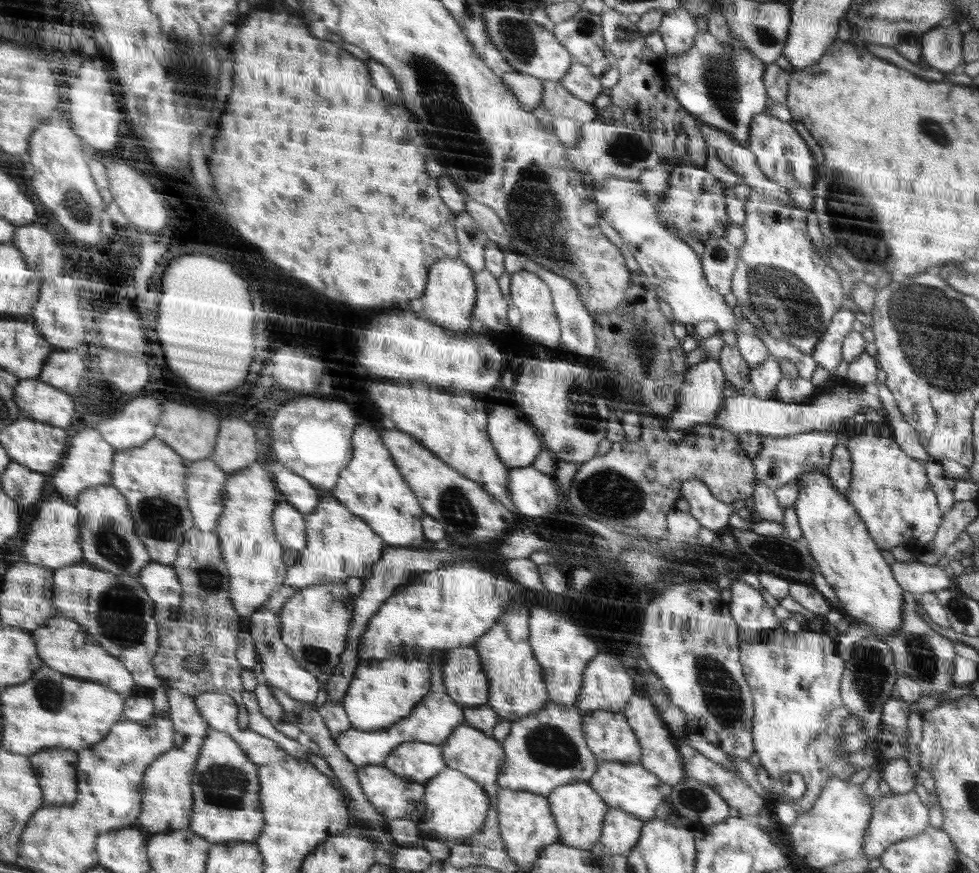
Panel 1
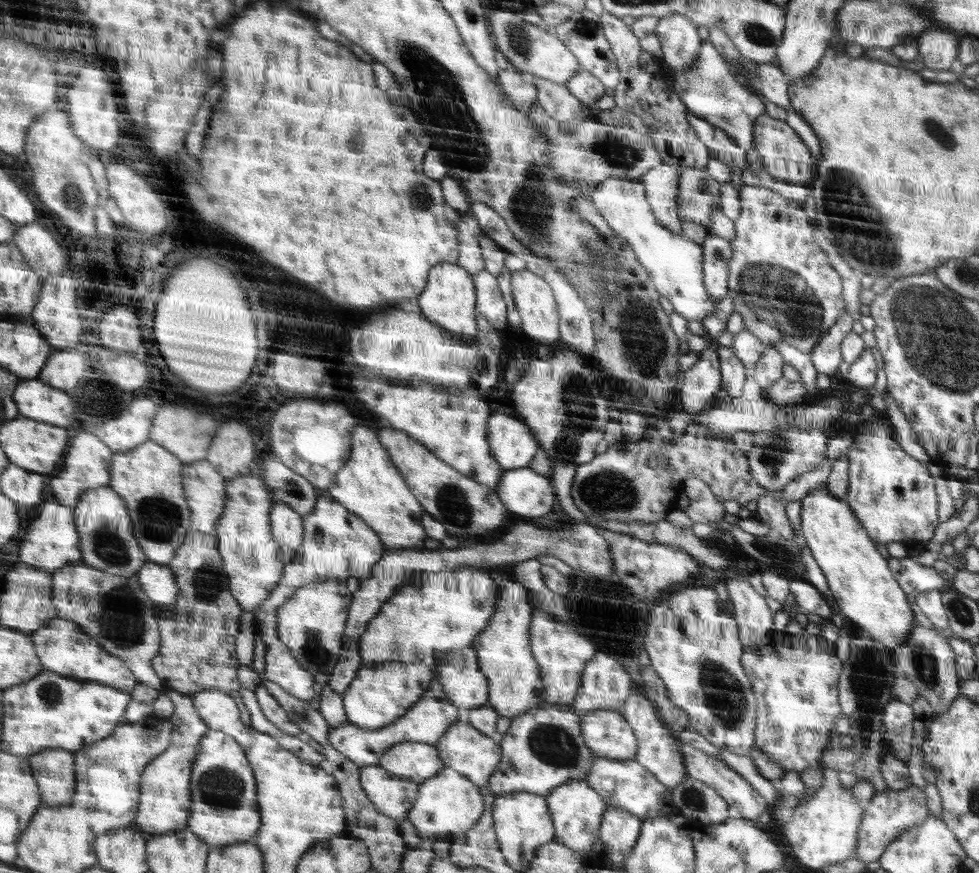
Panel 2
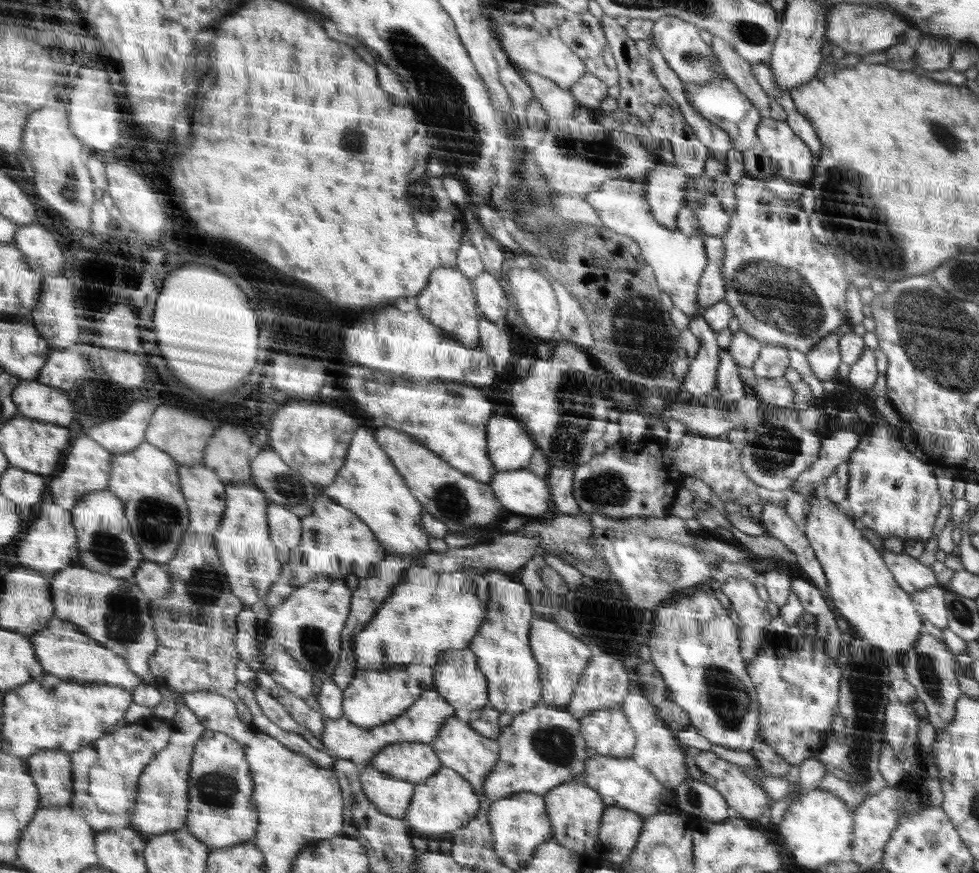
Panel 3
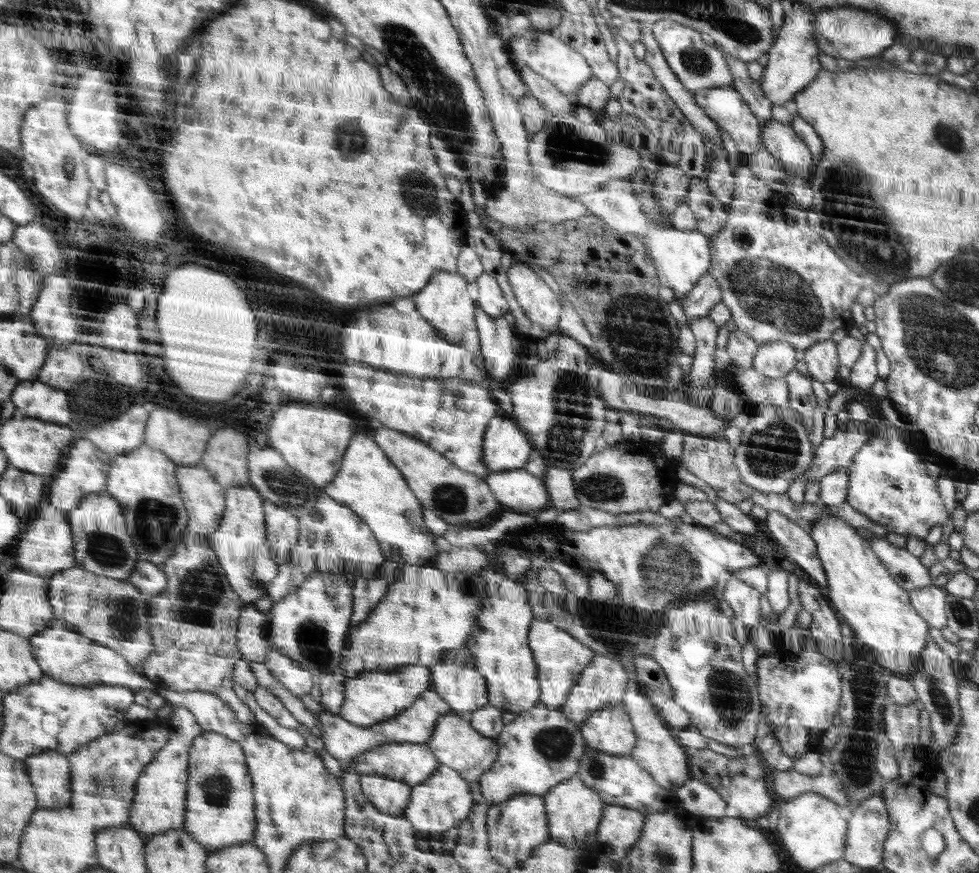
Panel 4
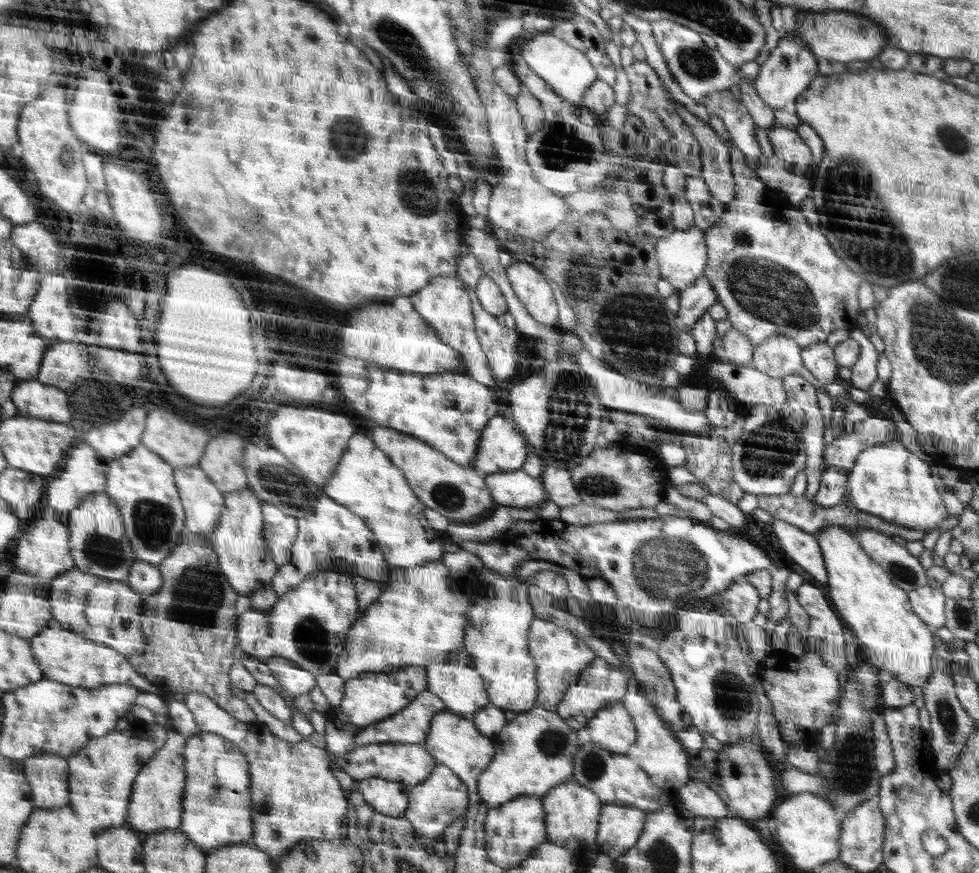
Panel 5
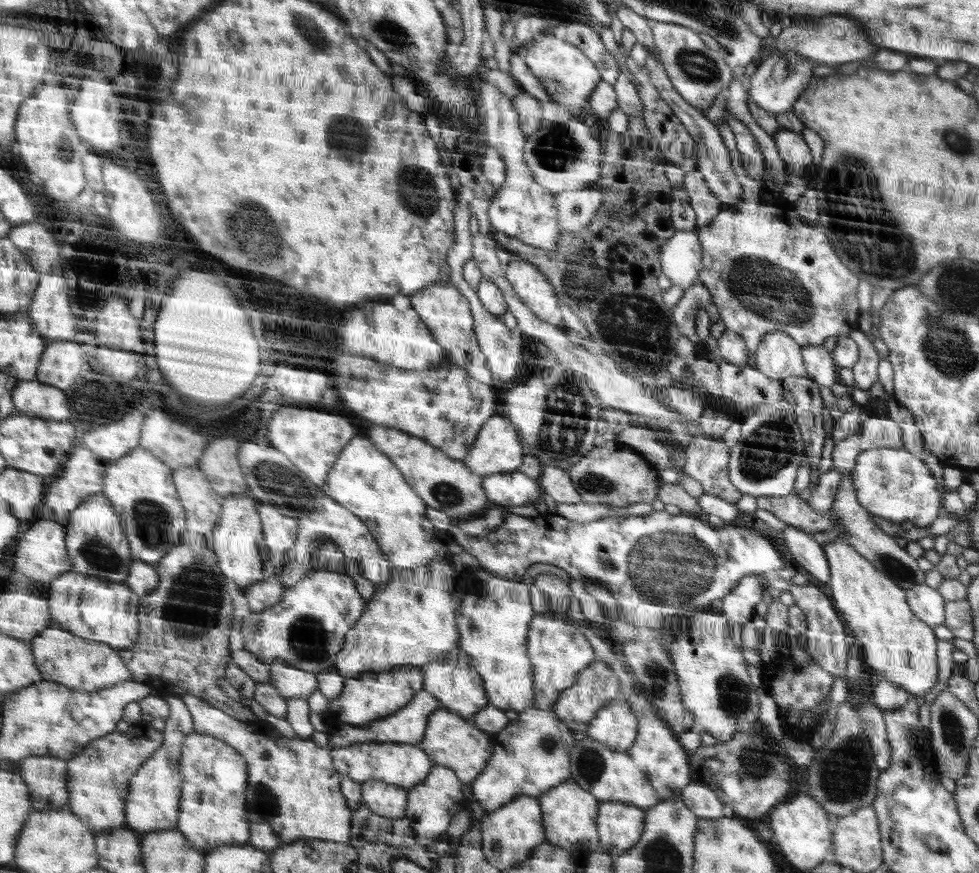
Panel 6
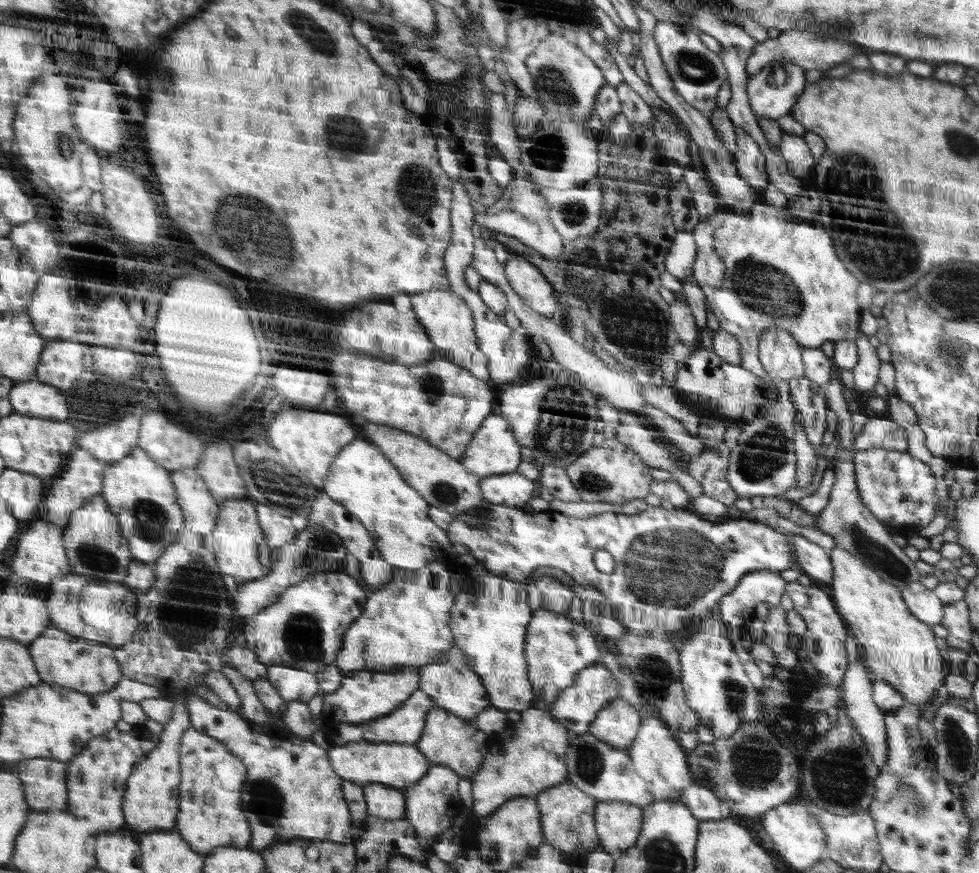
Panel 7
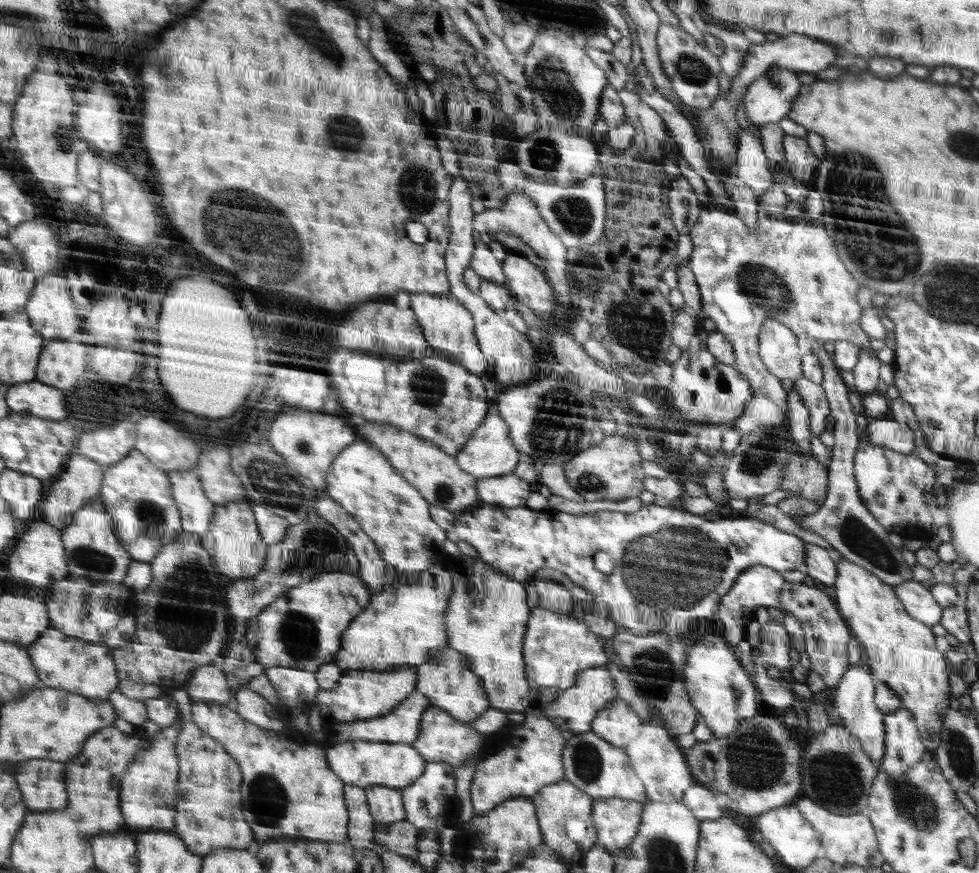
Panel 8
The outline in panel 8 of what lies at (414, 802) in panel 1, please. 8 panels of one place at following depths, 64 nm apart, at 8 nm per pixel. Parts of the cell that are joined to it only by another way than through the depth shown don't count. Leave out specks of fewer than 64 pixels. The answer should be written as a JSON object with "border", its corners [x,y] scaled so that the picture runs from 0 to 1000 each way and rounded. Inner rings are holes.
{"border":[[[390,899],[377,900],[372,904],[375,912],[377,931],[384,944],[398,945],[413,939],[411,913],[407,904]]]}

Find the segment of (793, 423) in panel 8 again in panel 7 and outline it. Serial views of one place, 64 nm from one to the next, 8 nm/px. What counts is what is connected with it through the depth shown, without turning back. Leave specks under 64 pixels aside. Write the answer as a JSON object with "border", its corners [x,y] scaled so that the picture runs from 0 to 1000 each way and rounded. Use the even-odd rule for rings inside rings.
{"border":[[[812,470],[812,498],[811,498],[812,519],[814,522],[812,557],[820,560],[827,556],[828,548],[832,542],[836,525],[829,513],[831,505],[823,502],[818,487],[818,477]]]}

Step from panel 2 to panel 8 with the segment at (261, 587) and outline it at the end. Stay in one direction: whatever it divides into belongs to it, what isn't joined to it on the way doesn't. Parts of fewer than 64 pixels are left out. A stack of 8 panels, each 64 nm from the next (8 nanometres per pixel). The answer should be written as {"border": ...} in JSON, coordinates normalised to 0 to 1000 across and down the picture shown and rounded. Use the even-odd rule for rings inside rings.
{"border":[[[235,575],[223,582],[223,590],[219,591],[217,611],[220,615],[220,643],[229,655],[229,661],[233,663],[252,662],[253,660],[263,660],[268,649],[271,648],[272,637],[275,624],[271,622],[264,609],[257,582],[251,575]]]}

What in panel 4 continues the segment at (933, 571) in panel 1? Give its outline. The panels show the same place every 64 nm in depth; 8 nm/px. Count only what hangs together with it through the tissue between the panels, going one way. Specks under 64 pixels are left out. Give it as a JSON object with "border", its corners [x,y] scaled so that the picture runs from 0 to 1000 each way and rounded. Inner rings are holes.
{"border":[[[889,611],[885,616],[890,616],[893,635],[919,674],[932,677],[951,670],[949,651],[943,648],[939,639],[925,629],[911,624],[904,615]]]}

